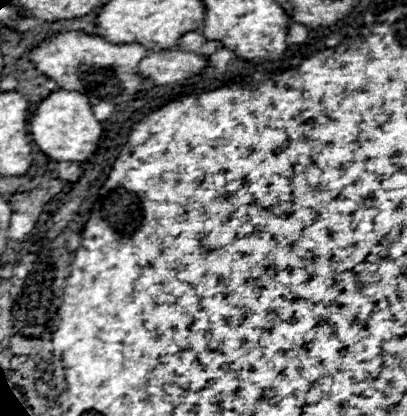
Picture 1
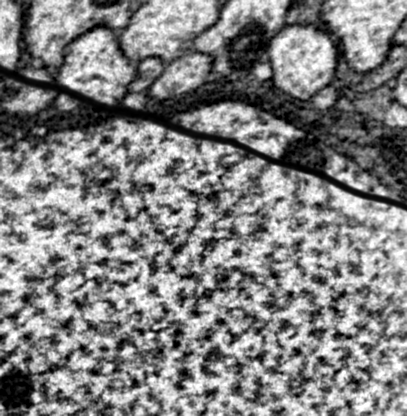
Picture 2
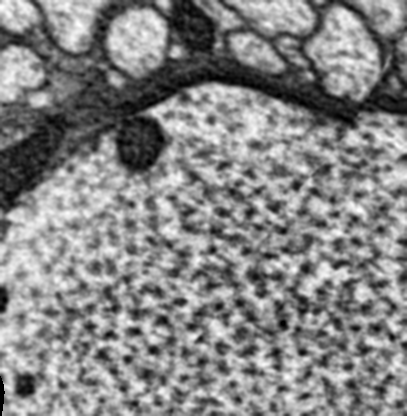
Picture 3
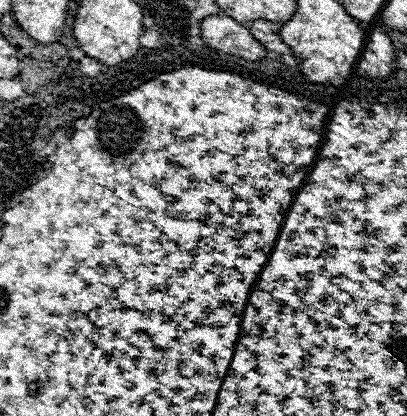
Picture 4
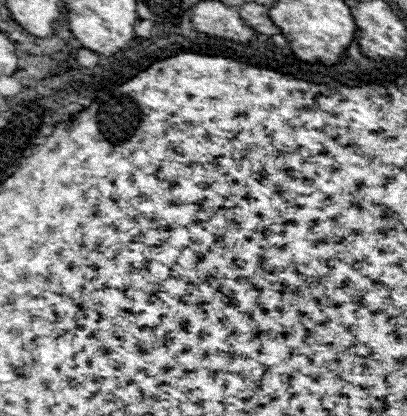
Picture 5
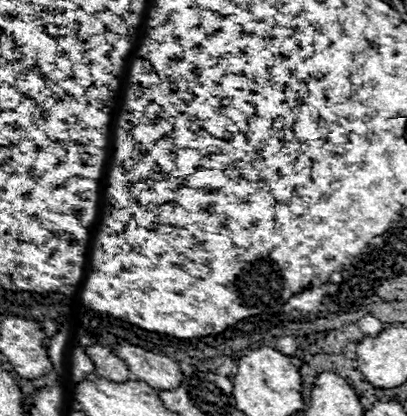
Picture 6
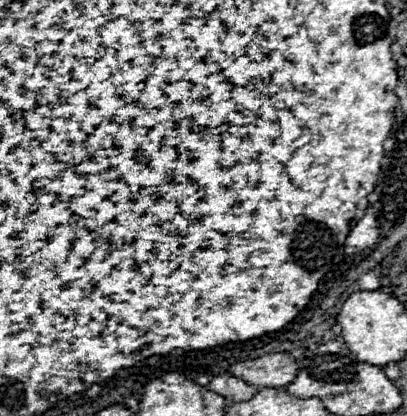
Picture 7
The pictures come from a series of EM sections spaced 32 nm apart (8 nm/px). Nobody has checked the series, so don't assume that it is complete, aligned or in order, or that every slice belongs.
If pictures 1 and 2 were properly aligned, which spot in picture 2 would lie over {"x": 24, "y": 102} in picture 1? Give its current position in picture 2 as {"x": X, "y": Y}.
{"x": 320, "y": 17}

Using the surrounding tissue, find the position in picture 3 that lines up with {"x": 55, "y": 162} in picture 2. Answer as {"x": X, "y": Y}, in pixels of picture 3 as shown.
{"x": 403, "y": 144}

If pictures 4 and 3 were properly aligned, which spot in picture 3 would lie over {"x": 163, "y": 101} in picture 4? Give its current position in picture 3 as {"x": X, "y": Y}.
{"x": 184, "y": 113}

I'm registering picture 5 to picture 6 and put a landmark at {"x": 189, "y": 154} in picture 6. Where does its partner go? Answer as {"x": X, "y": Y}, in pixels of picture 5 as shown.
{"x": 178, "y": 241}

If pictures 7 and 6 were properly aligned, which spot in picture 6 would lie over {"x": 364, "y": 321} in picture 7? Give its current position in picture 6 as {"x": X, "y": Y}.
{"x": 261, "y": 377}

